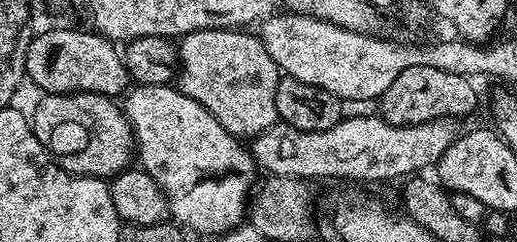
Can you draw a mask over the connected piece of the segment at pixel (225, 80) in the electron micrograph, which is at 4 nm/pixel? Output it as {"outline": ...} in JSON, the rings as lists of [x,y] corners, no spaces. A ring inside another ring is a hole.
{"outline":[[[228,27],[193,31],[180,36],[177,48],[179,90],[199,101],[221,122],[223,129],[238,137],[252,137],[278,122],[275,89],[282,77],[260,38],[247,32]]]}

